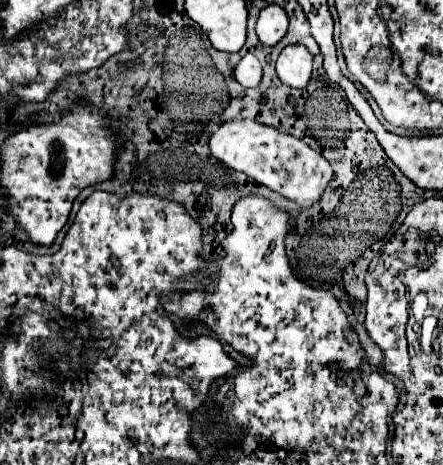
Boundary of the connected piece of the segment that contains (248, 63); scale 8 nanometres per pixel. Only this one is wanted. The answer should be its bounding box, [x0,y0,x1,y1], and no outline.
[235,54,263,88]

